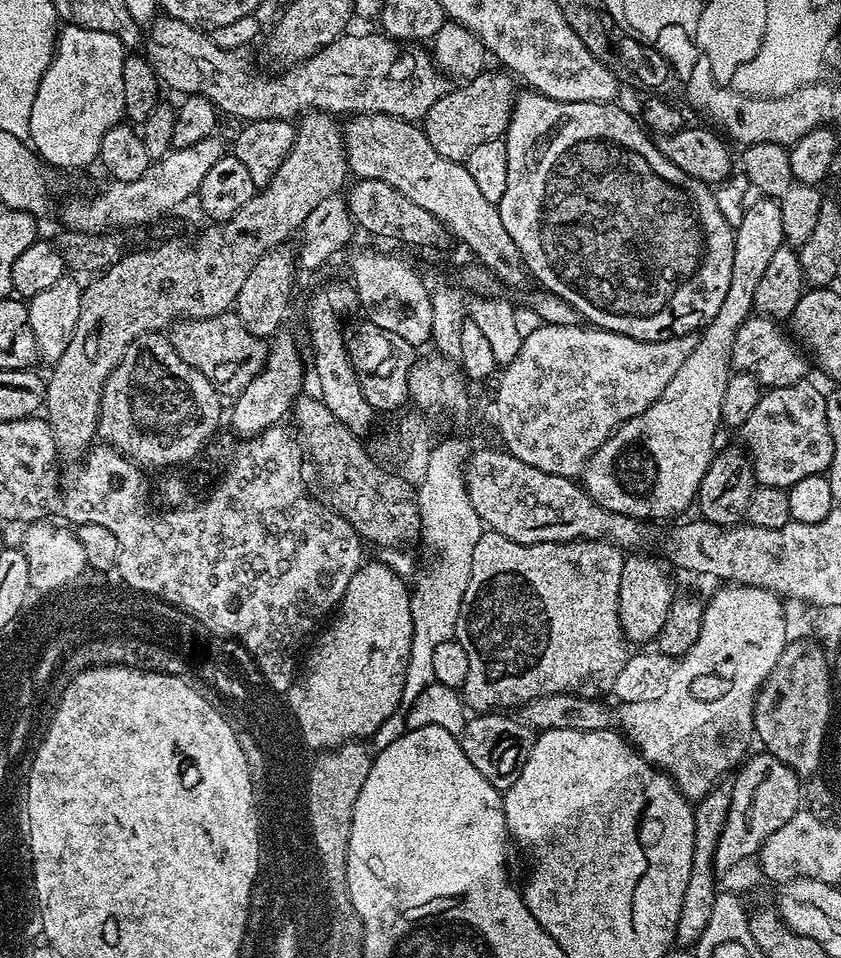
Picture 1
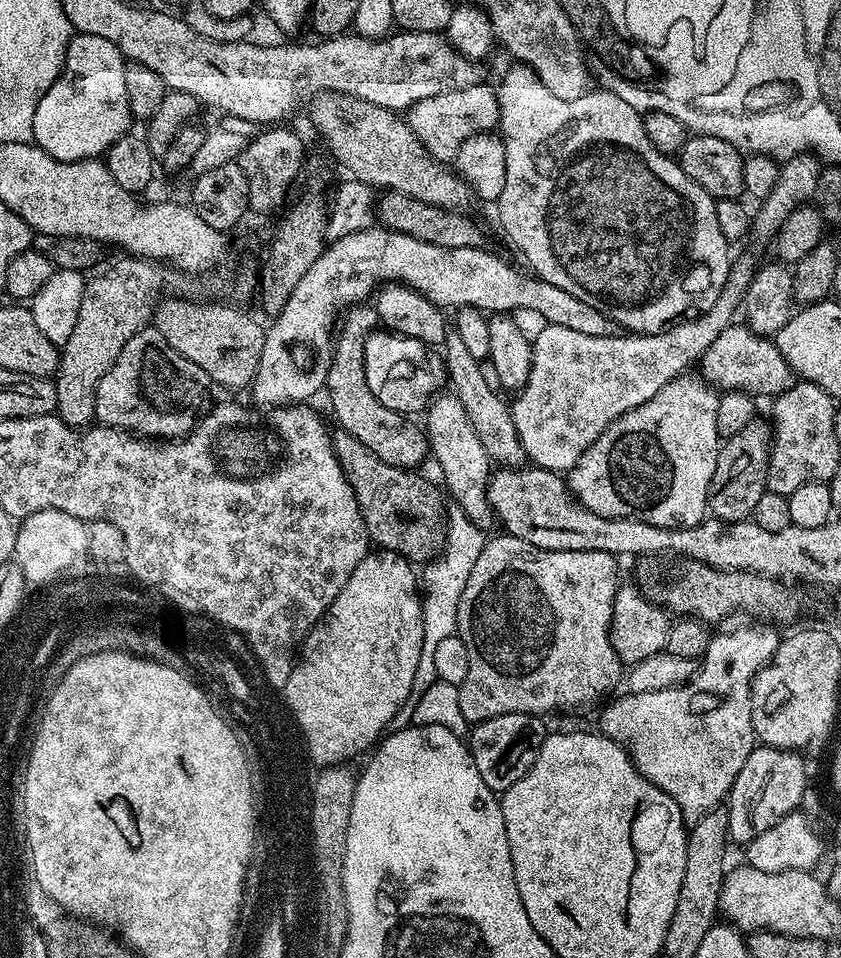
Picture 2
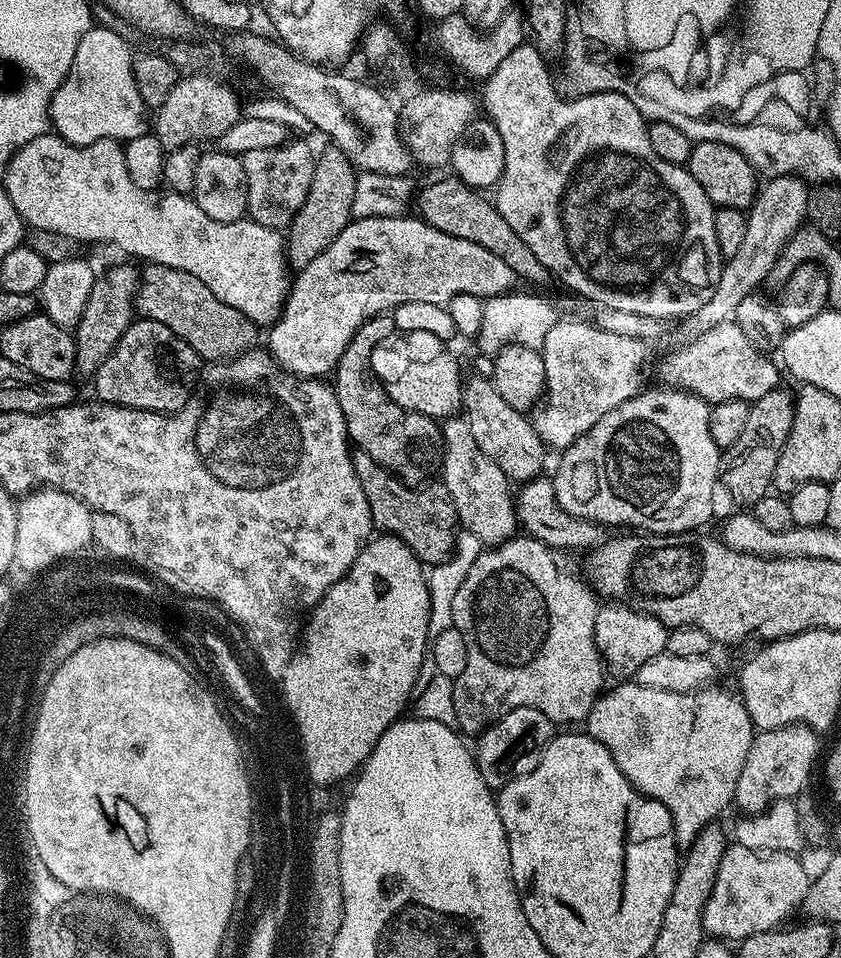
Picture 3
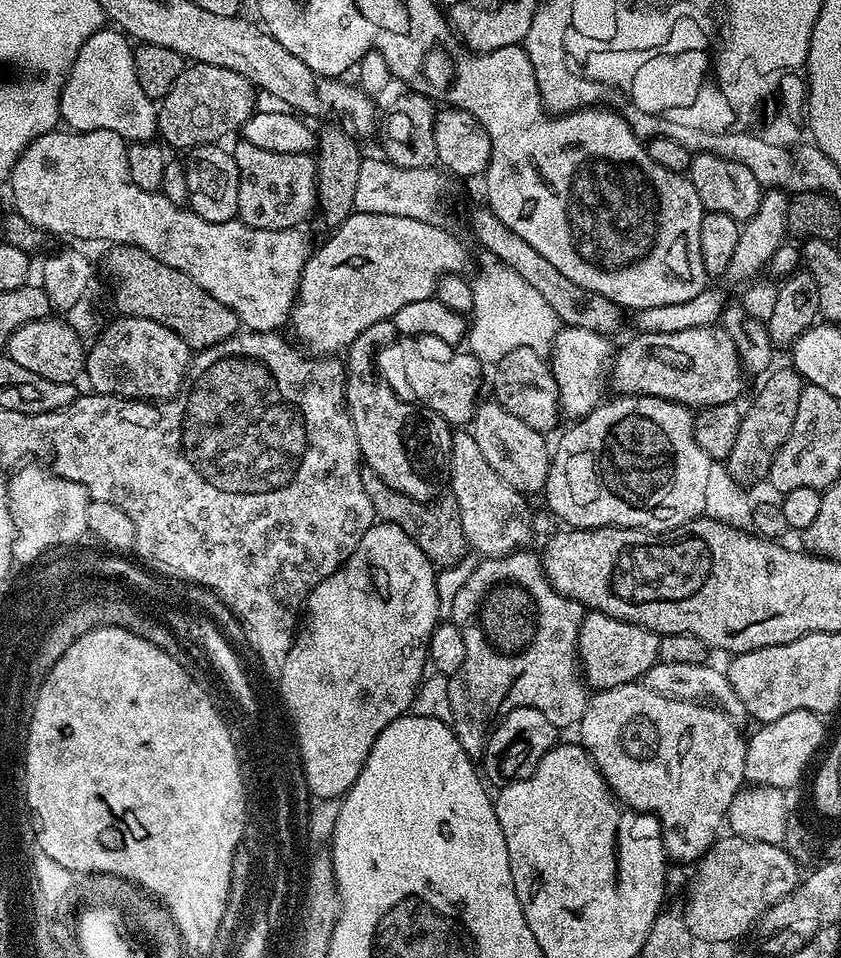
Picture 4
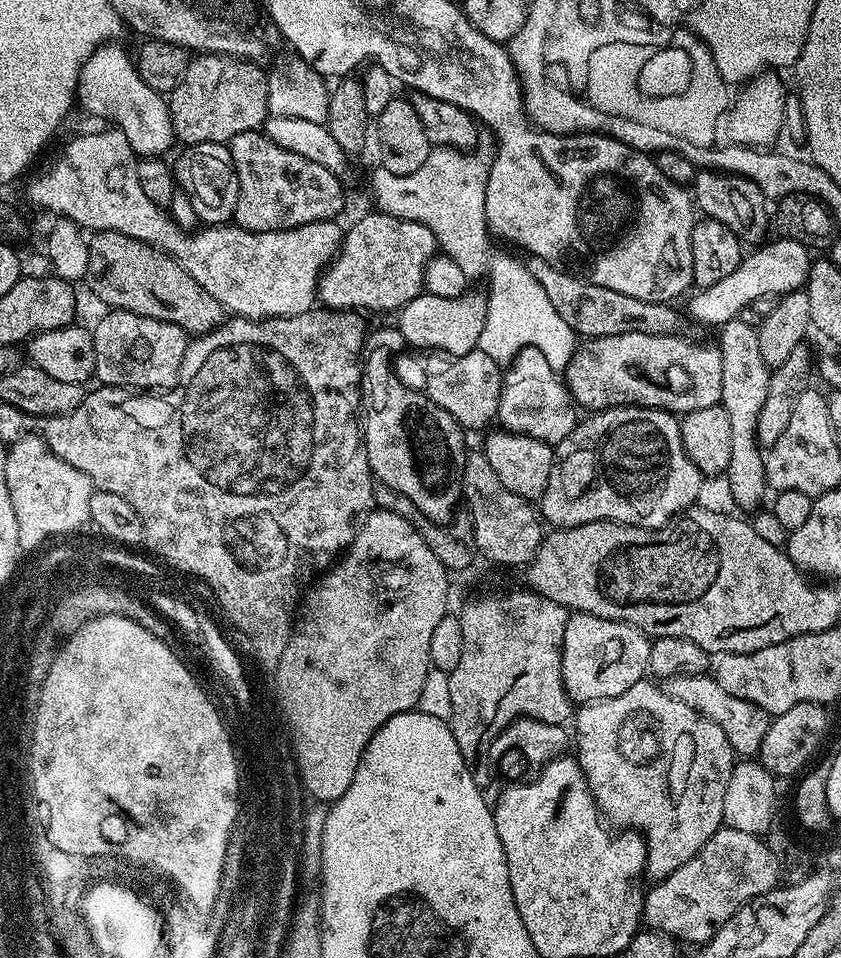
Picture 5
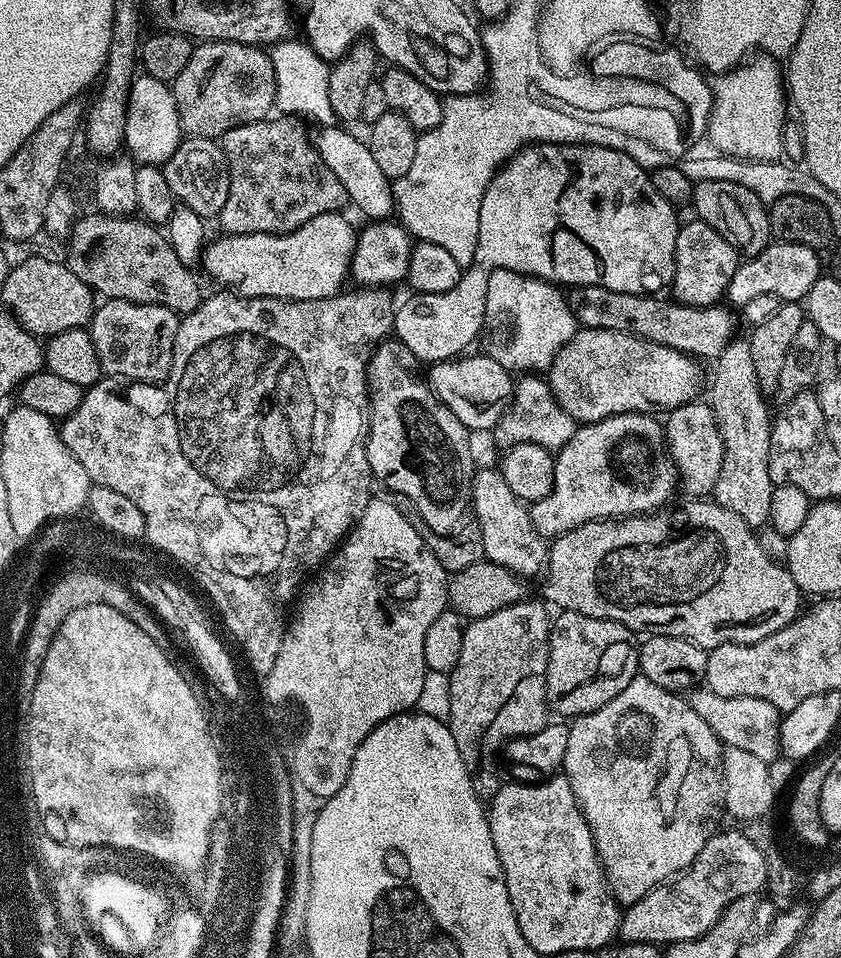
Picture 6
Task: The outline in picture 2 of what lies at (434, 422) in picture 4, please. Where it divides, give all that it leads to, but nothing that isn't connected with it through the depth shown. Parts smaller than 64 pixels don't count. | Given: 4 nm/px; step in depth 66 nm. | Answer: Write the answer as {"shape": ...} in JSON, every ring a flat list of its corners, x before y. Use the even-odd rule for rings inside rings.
{"shape":[[352,306,344,314,344,321,341,324,339,321,338,331,334,336,334,347,330,352,326,381,327,392,329,391,328,400,332,403,332,412,336,415,337,422,340,423,337,425,354,438,358,438,358,442,362,442,362,446,374,450,374,454,378,454,378,458,382,458,382,462,390,462,399,468,415,469,420,466,416,464,422,463,424,456,426,460,430,452,425,429,419,423,416,423,417,425,407,424,404,421,407,419,401,413,382,406,382,402,378,402,378,398,374,398,374,394,370,394,370,390,366,386,366,378,364,377,364,337,381,323,380,315,372,306]]}

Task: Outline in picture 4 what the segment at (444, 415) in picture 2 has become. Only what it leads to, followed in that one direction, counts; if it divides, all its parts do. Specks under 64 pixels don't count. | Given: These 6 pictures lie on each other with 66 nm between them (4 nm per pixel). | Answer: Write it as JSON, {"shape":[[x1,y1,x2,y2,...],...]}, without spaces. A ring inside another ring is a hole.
{"shape":[[453,431,446,480,449,485,452,483,450,496,458,506,462,534,466,534,473,553,481,552,479,555,484,558,509,556,527,545,524,543,532,536,532,524,528,521,525,493,506,486,506,482,494,474,482,450,478,450,478,442,474,442,471,431]]}

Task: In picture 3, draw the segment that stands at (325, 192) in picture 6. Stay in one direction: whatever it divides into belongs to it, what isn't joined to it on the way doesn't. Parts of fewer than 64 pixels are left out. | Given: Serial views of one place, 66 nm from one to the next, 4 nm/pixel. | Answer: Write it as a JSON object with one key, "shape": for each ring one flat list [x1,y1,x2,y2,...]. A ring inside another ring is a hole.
{"shape":[[293,139,280,144,276,148,250,150,245,152,244,177,248,193,246,194,247,215,254,222,267,228,287,229,296,217,296,212,306,202,306,194,310,190,310,178,314,174,314,151,308,144]]}

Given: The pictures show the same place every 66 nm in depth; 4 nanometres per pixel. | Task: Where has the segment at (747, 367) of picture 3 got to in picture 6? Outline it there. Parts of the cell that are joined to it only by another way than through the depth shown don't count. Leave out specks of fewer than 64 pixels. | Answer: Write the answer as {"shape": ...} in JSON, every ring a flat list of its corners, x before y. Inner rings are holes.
{"shape":[[581,327,561,346,554,362,546,370,546,379,558,406,576,420,577,425,593,424,607,416,623,412,644,410,647,404,657,404,663,410,671,410,683,404,693,403,700,392,700,368,695,359,686,352,679,352,665,344,640,340,630,334,614,330]]}

